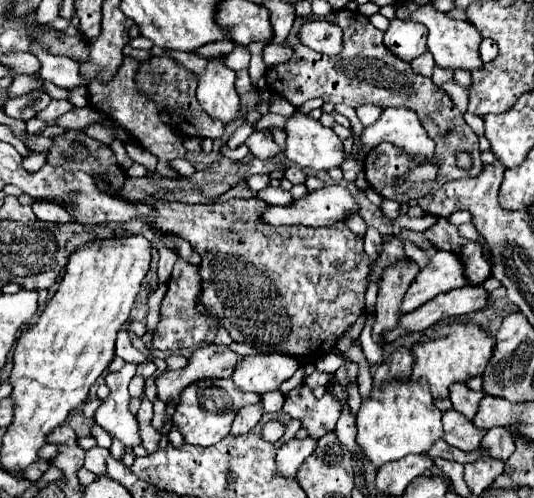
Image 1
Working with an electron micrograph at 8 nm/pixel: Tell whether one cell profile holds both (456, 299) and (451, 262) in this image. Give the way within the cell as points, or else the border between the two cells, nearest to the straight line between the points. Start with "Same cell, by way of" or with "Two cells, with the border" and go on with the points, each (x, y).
Two cells, with the border (404, 313), (414, 312), (421, 306), (424, 306), (429, 300), (439, 296), (439, 294), (446, 294), (457, 288), (464, 288), (470, 283)

